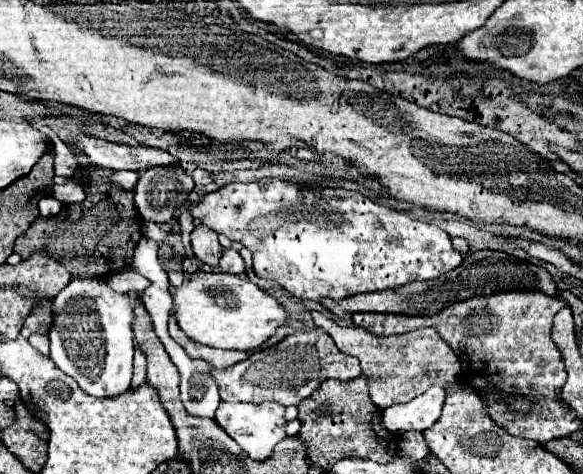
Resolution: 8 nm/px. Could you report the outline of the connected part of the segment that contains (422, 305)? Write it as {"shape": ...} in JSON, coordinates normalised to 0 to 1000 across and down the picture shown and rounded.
{"shape":[[[816,530],[799,538],[792,559],[762,576],[741,593],[710,593],[690,605],[642,614],[642,618],[617,618],[583,635],[552,631],[549,639],[573,665],[604,665],[604,660],[679,660],[679,665],[744,665],[755,652],[768,648],[779,635],[806,631],[813,622],[844,622],[861,614],[930,614],[940,622],[954,622],[954,597],[947,593],[943,576],[933,563],[892,551],[871,534],[858,530]]]}

